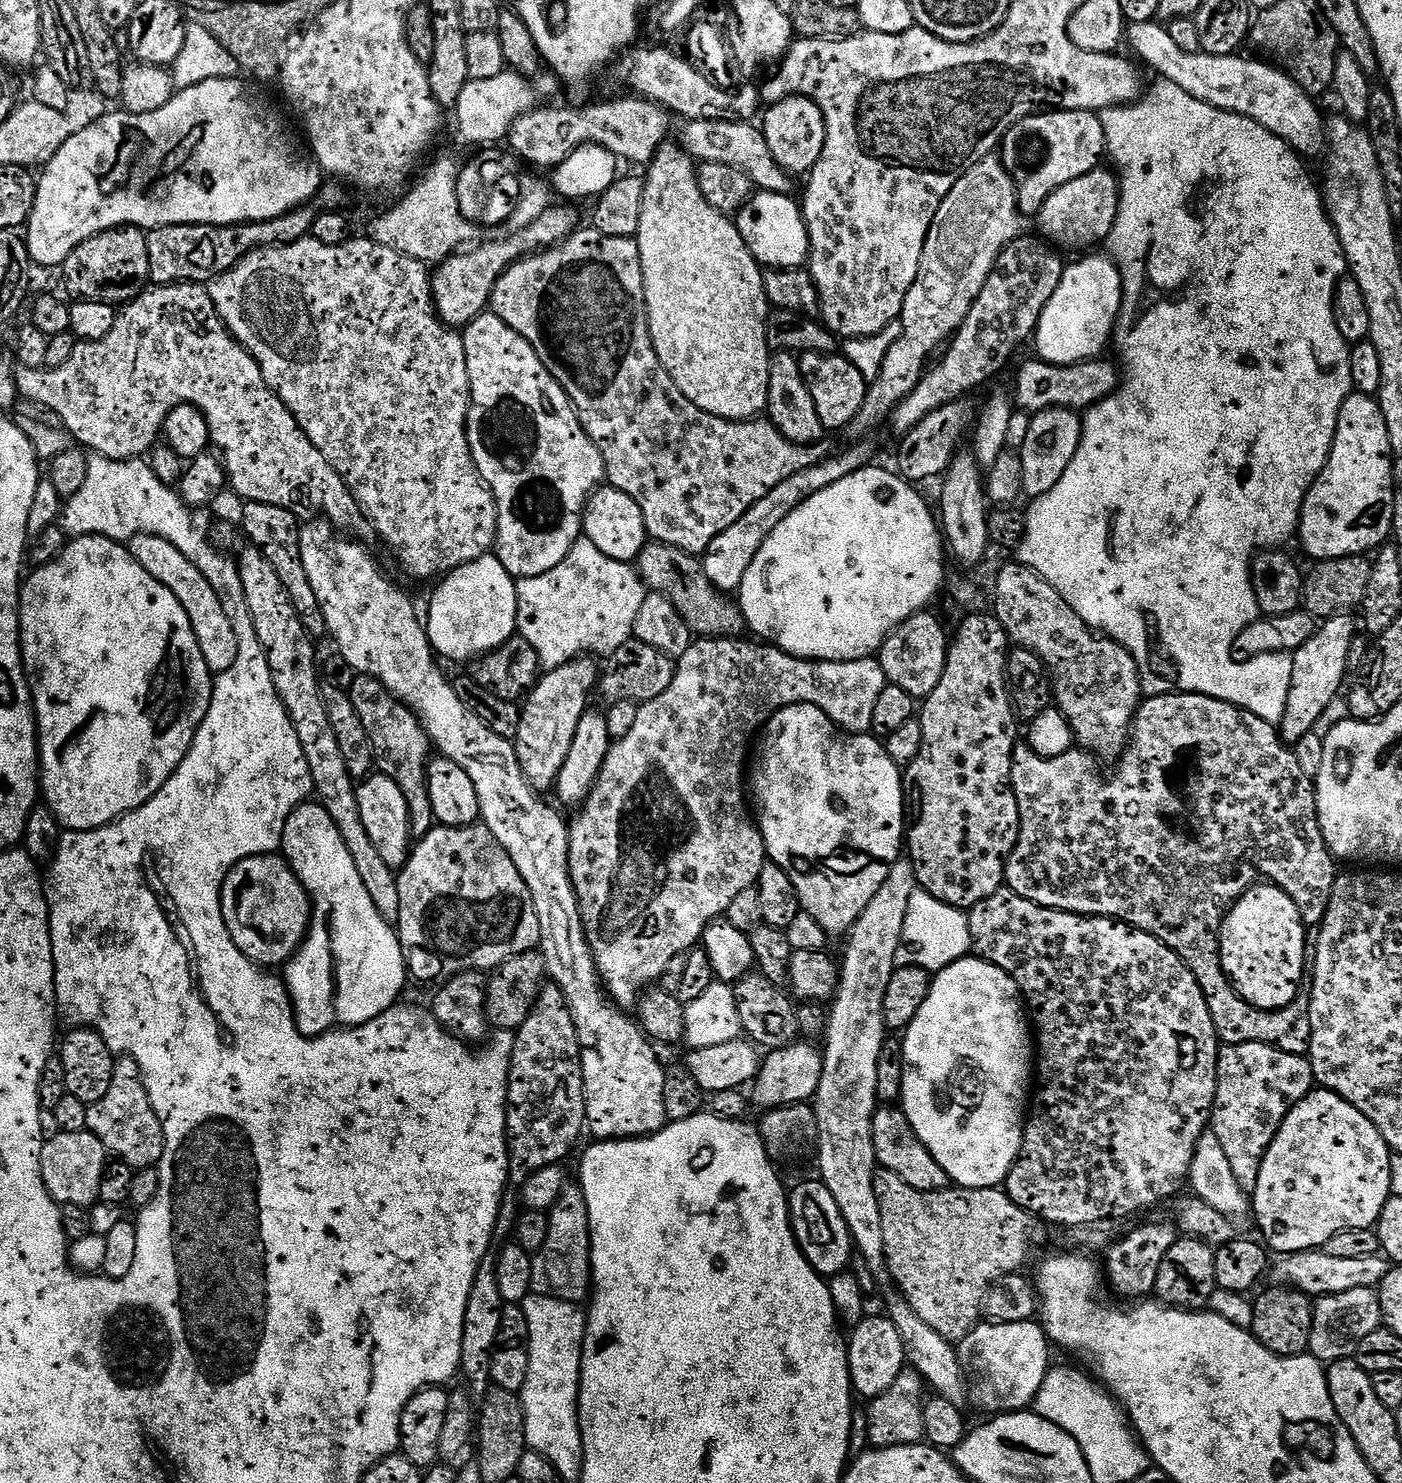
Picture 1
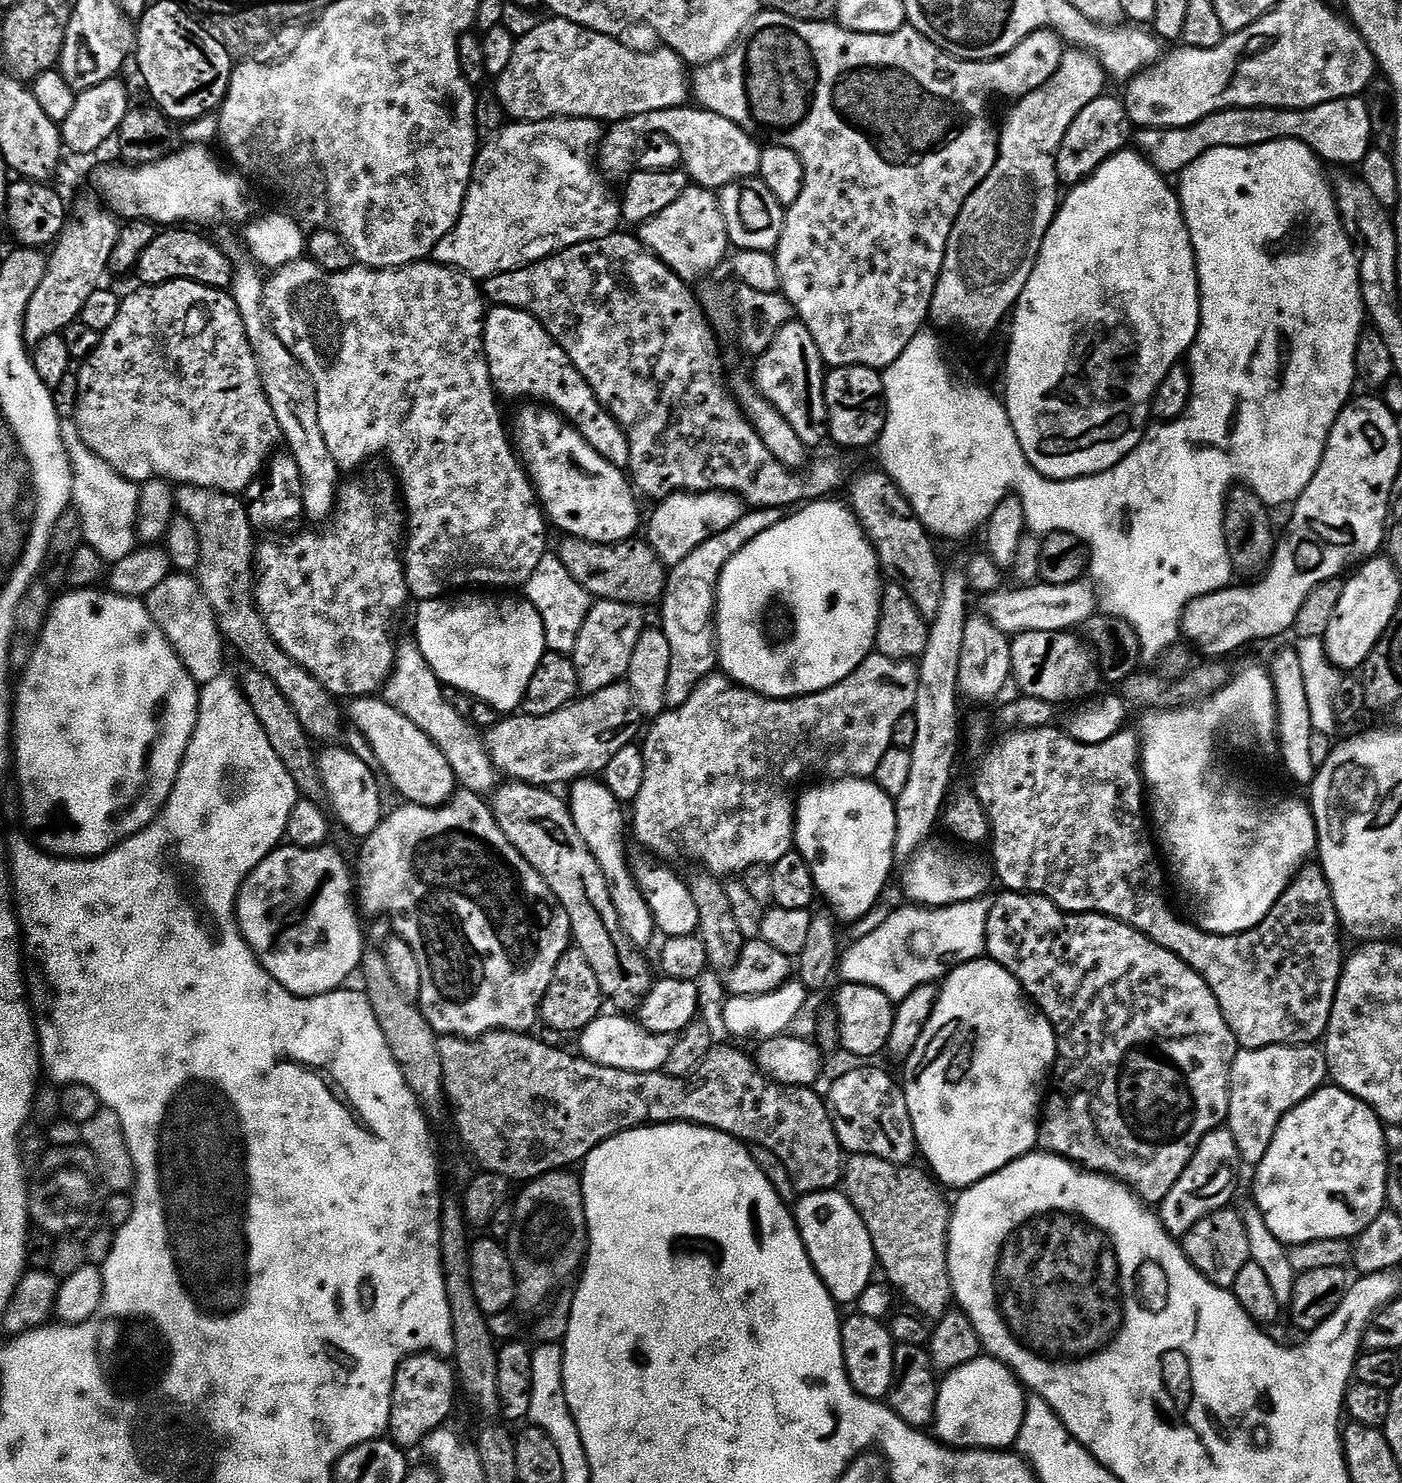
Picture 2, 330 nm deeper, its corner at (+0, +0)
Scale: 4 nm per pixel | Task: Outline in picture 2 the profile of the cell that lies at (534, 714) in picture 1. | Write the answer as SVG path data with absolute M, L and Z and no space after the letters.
M596 600L593 603L586 622L582 622L576 648L570 653L585 693L591 694L611 684L621 683L627 677L630 658L634 658L634 646L638 646L638 638L646 631L644 612L643 607L617 600Z

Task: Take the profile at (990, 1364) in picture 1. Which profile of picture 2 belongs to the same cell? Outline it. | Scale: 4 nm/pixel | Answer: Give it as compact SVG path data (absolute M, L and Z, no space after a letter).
M991 1358L975 1360L939 1381L935 1435L941 1444L957 1450L1011 1449L1024 1421L1025 1403L1025 1389L1007 1366Z

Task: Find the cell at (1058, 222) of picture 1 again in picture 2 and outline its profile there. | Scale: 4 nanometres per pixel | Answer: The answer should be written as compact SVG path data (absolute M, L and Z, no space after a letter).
M1360 96L1338 98L1313 108L1224 108L1191 128L1145 128L1135 134L1148 163L1165 174L1183 172L1201 154L1215 148L1253 148L1275 140L1301 140L1329 165L1359 165L1373 147L1372 112Z

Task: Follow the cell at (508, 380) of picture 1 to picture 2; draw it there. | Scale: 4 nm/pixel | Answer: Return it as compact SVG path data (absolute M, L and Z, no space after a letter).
M493 307L484 317L484 356L488 360L492 386L501 397L533 396L536 400L549 400L553 404L549 405L563 413L589 444L605 449L625 447L620 423L600 407L587 382L530 313L517 308Z

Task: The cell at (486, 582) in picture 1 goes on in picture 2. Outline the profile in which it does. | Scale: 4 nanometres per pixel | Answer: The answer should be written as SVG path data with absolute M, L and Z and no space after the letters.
M441 598L438 600L426 600L419 605L420 609L416 612L416 644L420 647L420 652L424 655L423 663L432 669L432 673L440 679L441 685L447 686L449 689L457 688L460 692L472 696L473 701L488 704L489 707L495 709L500 714L512 714L517 711L524 703L524 695L530 686L530 678L534 678L534 674L538 670L538 666L544 661L548 643L544 637L544 627L542 626L542 618L537 614L532 605L520 600L456 600L460 598Z

